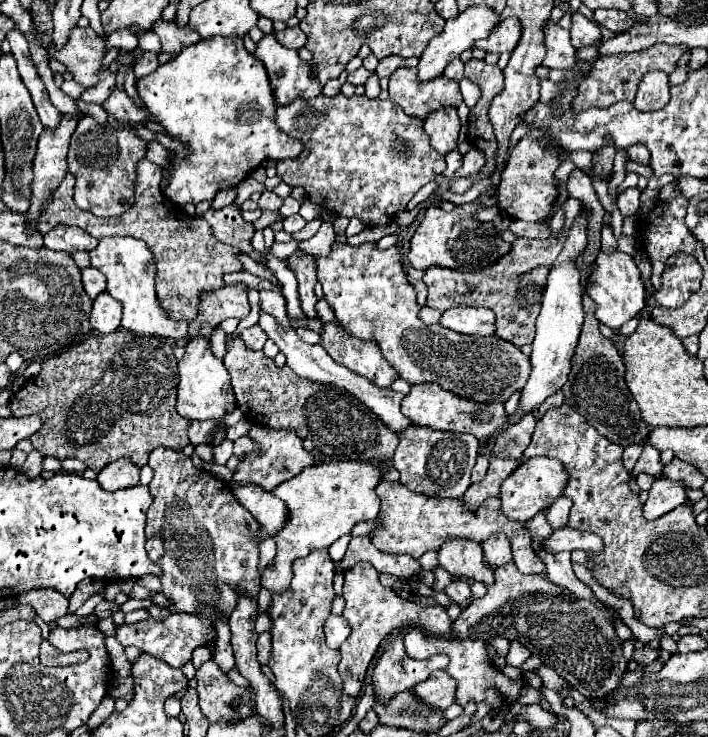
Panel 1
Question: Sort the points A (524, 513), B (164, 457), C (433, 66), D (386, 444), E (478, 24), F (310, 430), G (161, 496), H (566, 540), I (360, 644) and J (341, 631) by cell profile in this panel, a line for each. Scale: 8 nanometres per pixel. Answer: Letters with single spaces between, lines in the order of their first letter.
A
B G
C E
D F
H
I
J

